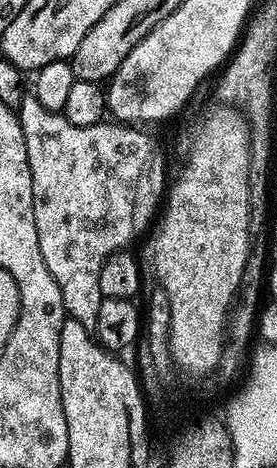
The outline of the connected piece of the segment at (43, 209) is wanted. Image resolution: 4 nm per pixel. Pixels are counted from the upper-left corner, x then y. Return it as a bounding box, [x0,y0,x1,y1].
[16,96,168,332]

